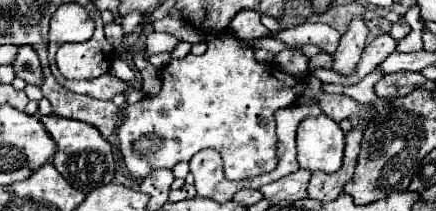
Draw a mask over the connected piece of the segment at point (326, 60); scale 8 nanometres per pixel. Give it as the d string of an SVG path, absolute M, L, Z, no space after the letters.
M320 50L316 56L310 58L310 72L314 68L330 68L330 66L332 66L332 56L328 52L322 52Z

